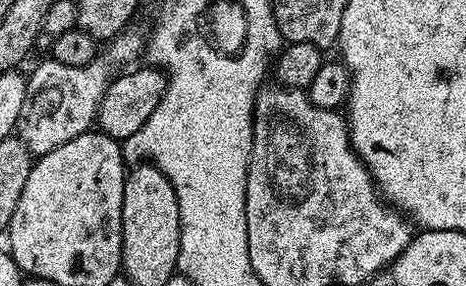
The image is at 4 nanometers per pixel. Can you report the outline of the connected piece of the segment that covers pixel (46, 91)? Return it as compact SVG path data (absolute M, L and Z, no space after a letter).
M47 57L44 63L35 67L35 72L27 75L27 96L21 109L17 137L31 150L32 156L38 157L65 145L65 141L73 141L73 137L83 135L92 130L99 114L101 97L113 78L113 70L103 57L96 57L93 62L84 67L61 65L61 61Z

